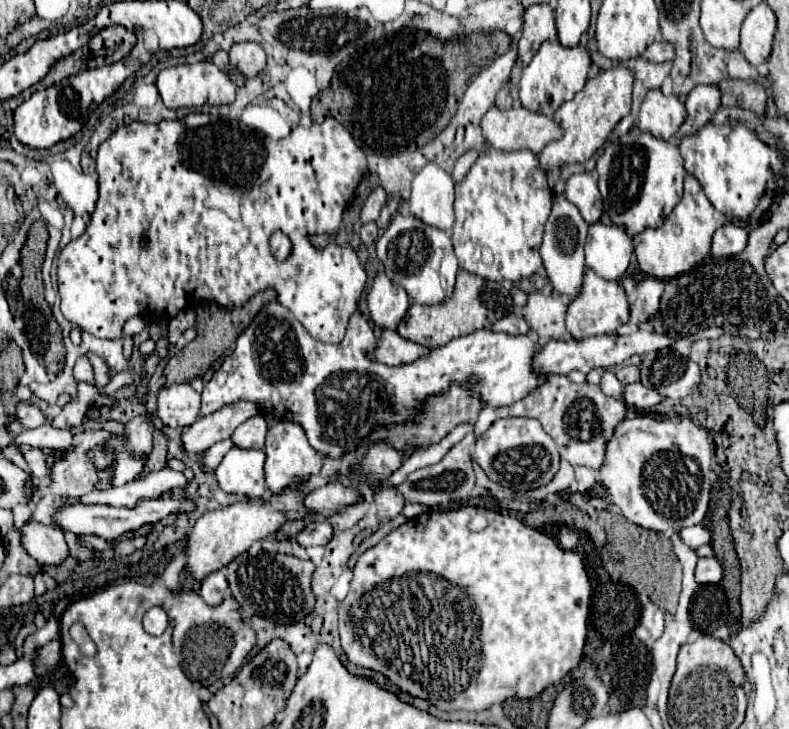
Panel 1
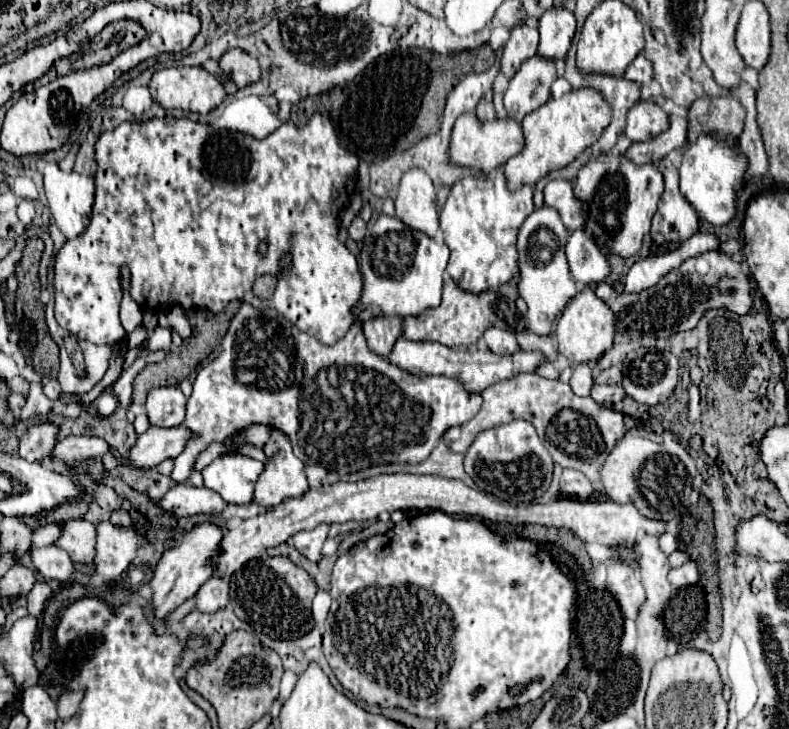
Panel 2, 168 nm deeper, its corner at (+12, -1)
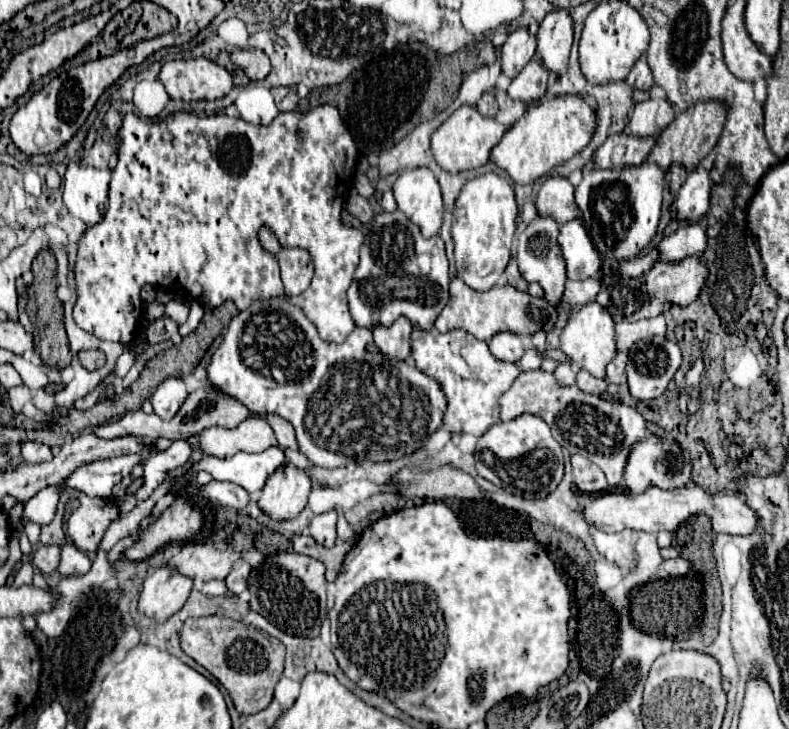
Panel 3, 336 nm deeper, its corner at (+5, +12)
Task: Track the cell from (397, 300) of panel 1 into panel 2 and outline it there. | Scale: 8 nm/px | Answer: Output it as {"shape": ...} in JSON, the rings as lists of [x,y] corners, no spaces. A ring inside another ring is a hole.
{"shape":[[[373,317],[371,321],[363,321],[363,331],[367,337],[367,345],[373,353],[385,357],[395,339],[401,335],[401,319],[399,317]]]}

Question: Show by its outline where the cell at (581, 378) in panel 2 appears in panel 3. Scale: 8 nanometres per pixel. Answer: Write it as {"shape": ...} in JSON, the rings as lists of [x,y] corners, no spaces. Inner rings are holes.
{"shape":[[[564,362],[564,364],[560,364],[560,366],[554,370],[554,378],[556,378],[558,384],[562,384],[562,386],[572,386],[574,380],[576,380],[576,370],[572,368],[570,362]]]}

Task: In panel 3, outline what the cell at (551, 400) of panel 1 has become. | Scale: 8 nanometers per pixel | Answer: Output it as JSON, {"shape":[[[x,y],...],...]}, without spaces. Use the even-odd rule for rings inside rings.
{"shape":[[[542,370],[522,372],[516,378],[516,382],[512,384],[512,388],[500,398],[500,408],[502,408],[500,412],[502,420],[514,420],[520,414],[540,416],[550,426],[560,446],[564,446],[570,454],[574,454],[572,456],[574,482],[582,492],[588,492],[588,494],[606,492],[610,488],[608,484],[618,486],[622,482],[622,474],[624,474],[624,466],[626,466],[630,448],[638,440],[646,440],[648,436],[646,420],[642,418],[642,414],[636,408],[624,406],[614,400],[608,402],[600,396],[584,394],[576,386],[562,388],[556,384],[552,374],[542,372]]]}

